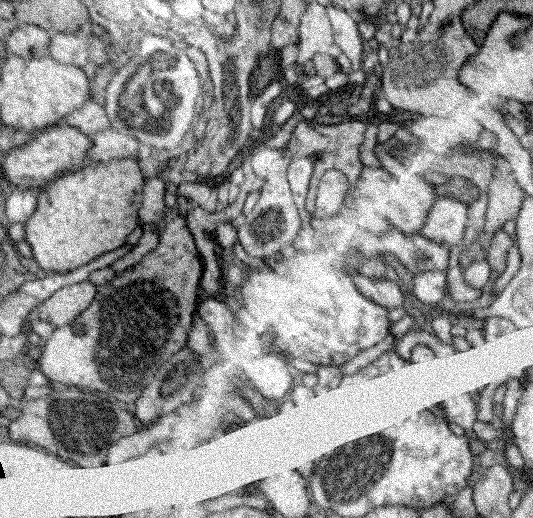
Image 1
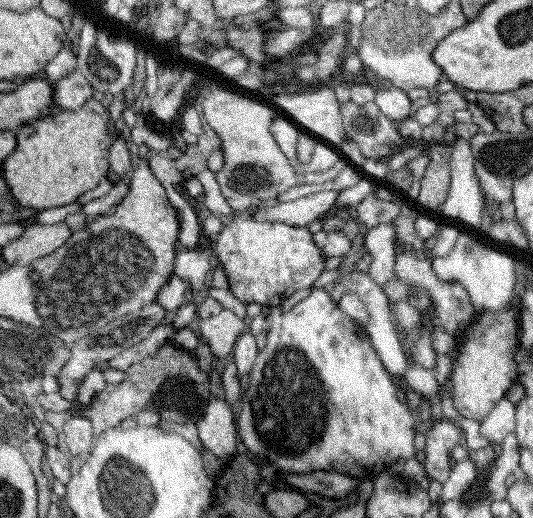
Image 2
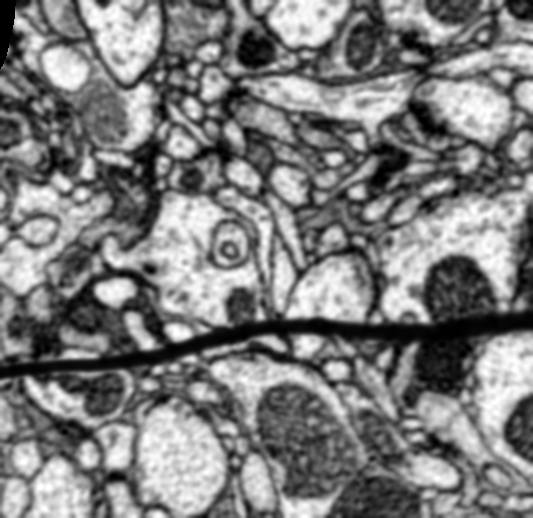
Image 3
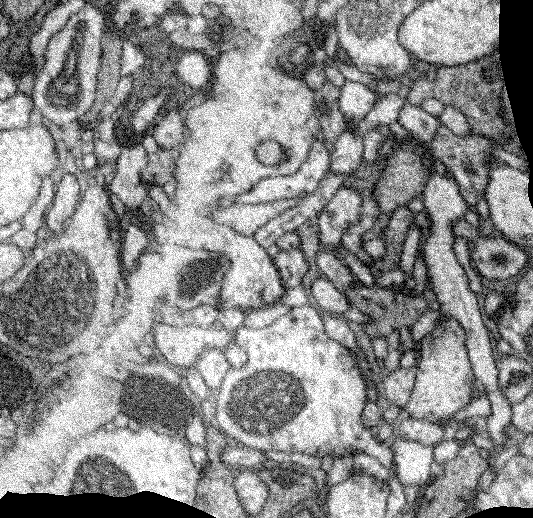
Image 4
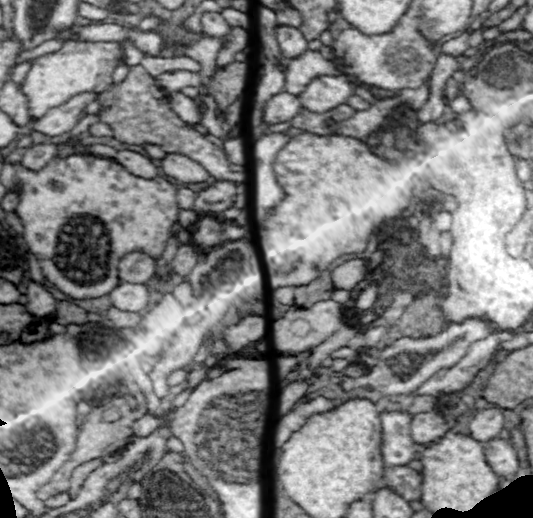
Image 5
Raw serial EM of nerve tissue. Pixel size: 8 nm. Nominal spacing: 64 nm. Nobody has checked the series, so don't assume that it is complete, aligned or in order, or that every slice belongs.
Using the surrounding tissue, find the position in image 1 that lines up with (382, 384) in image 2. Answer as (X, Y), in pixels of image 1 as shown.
(447, 437)

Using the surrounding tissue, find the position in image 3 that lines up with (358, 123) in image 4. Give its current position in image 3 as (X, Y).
(206, 153)

